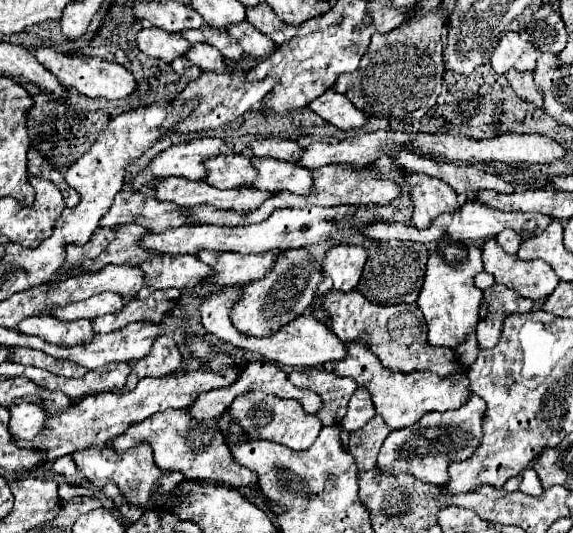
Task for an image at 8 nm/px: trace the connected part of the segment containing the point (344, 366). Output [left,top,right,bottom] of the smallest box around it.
[325,342,469,430]

